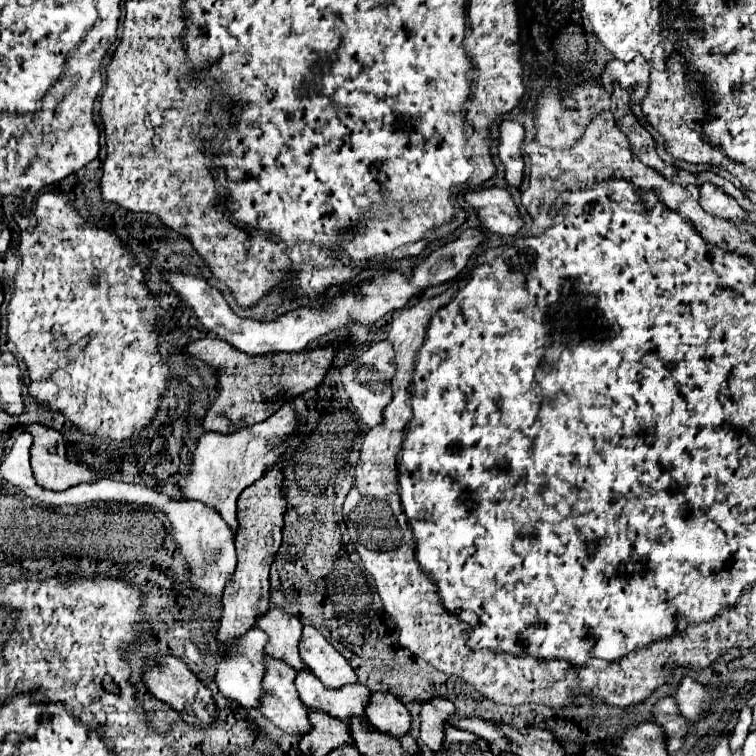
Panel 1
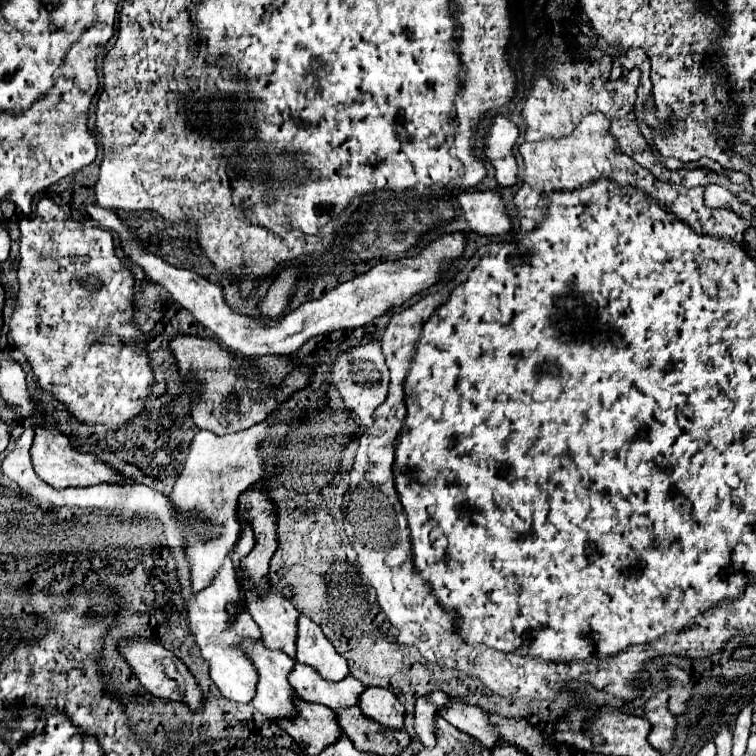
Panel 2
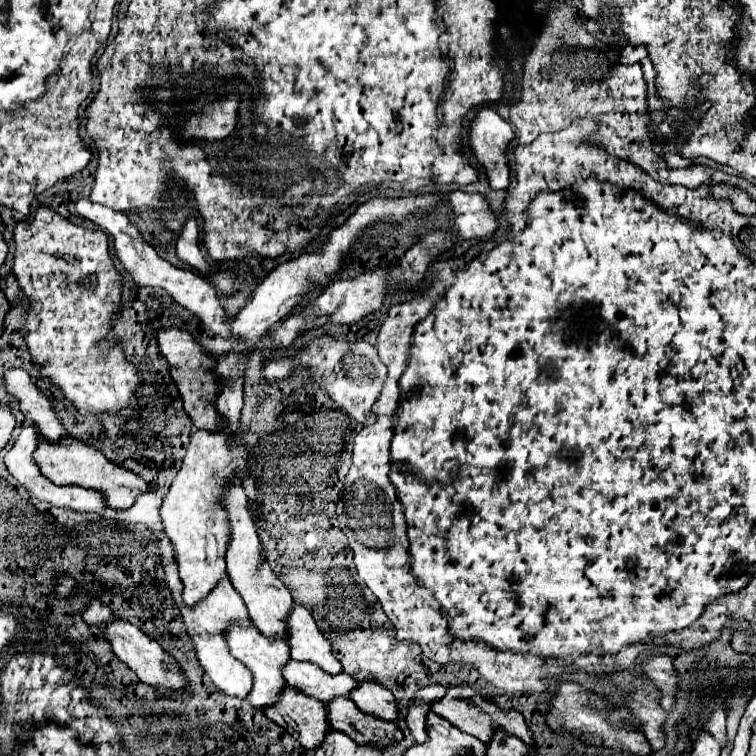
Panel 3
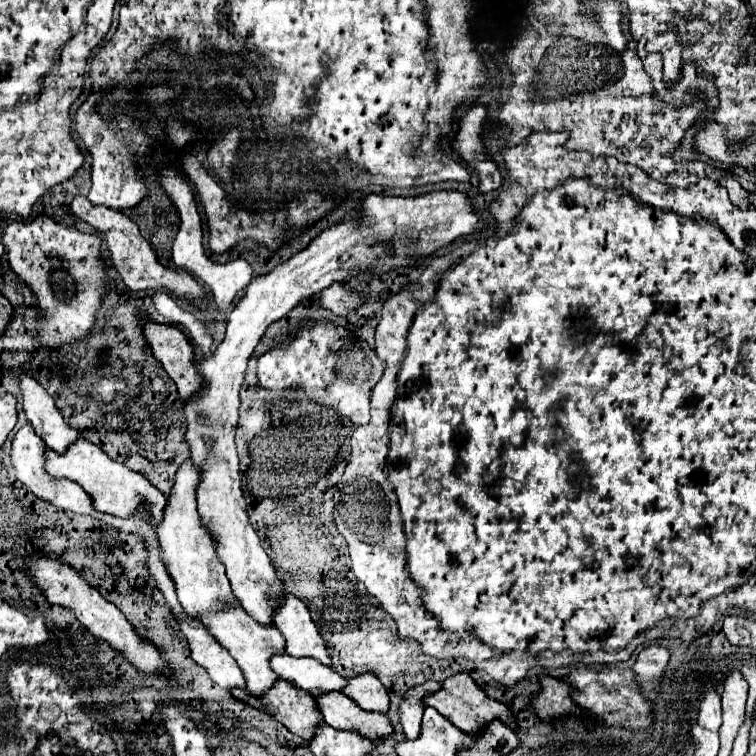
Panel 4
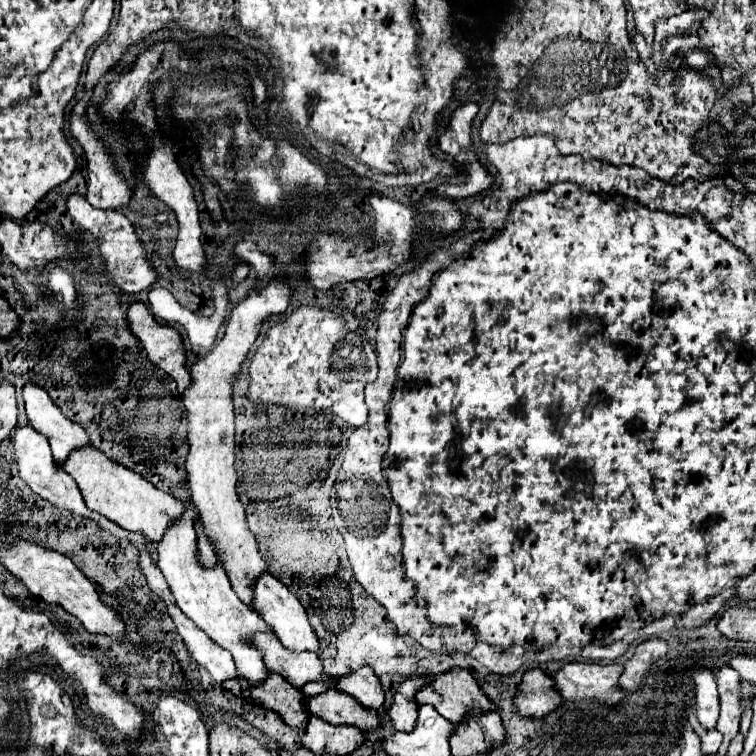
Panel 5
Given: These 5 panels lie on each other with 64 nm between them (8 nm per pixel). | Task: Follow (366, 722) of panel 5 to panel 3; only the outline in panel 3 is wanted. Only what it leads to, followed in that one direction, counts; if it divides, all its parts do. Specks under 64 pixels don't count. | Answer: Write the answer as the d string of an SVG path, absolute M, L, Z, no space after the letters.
M338 696L332 704L326 704L328 722L332 728L340 728L340 732L348 732L358 744L374 744L376 748L388 746L396 738L396 724L380 720L376 716L368 716L352 704L350 698Z

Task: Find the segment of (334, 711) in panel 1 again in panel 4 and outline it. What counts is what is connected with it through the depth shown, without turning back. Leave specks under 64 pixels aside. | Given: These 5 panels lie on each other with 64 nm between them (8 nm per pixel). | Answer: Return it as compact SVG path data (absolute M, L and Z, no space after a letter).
M286 652L272 656L270 668L290 684L294 684L300 690L310 690L310 688L320 688L322 692L332 692L332 690L342 690L346 686L346 678L342 678L338 672L332 668L320 664L318 660L312 660L308 656L294 658L288 656Z

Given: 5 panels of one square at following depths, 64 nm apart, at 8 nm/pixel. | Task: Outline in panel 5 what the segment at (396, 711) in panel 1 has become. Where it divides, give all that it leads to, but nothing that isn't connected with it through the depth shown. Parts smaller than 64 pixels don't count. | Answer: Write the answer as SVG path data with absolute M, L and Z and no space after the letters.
M364 666L356 672L350 672L348 676L340 676L334 684L338 690L354 696L364 704L366 708L380 708L384 704L384 690L380 686L380 680L372 672L372 668Z

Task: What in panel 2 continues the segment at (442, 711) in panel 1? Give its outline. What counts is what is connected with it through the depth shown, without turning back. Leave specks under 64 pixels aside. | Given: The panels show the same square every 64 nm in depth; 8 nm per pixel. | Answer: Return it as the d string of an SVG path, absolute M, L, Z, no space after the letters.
M440 690L430 692L426 696L420 696L416 700L414 708L414 730L424 746L434 746L436 736L434 736L434 716L438 708L442 708L448 702L448 696Z

